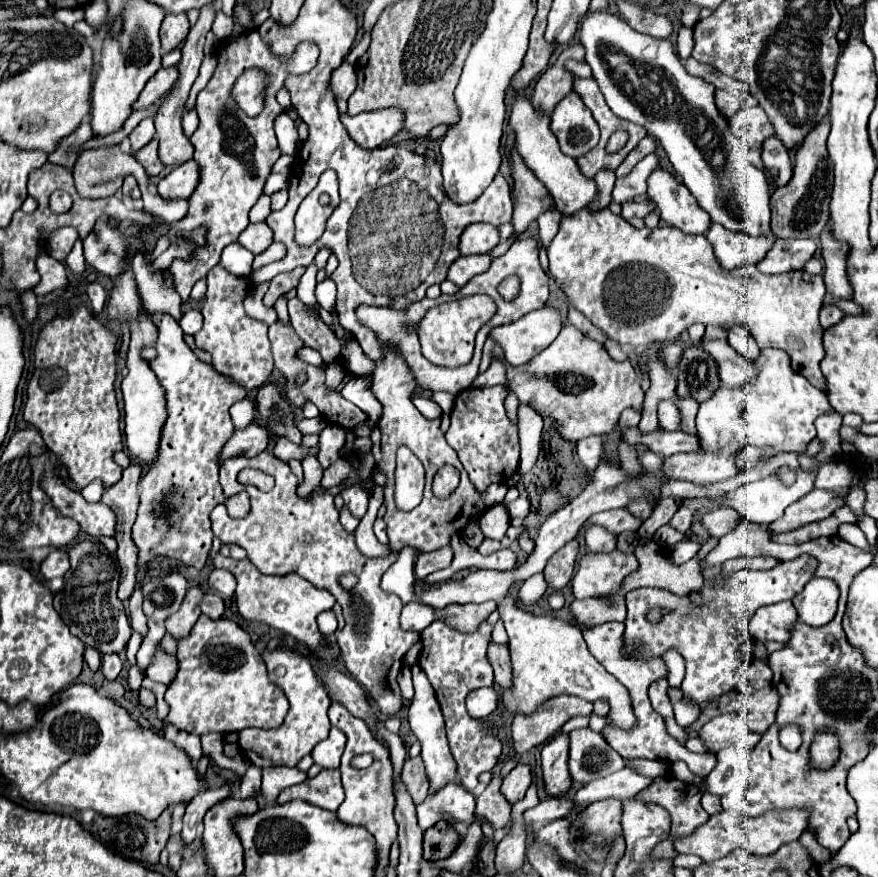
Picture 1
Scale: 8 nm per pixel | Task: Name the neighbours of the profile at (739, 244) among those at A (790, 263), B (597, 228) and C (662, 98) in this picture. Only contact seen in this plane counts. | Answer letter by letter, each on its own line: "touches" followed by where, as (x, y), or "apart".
A: touches (767, 252)
B: touches (718, 259)
C: touches (741, 232)

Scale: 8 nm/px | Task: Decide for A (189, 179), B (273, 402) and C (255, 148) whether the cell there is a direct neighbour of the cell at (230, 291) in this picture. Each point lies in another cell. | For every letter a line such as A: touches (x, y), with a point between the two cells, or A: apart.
A: apart
B: touches (261, 386)
C: touches (210, 269)

